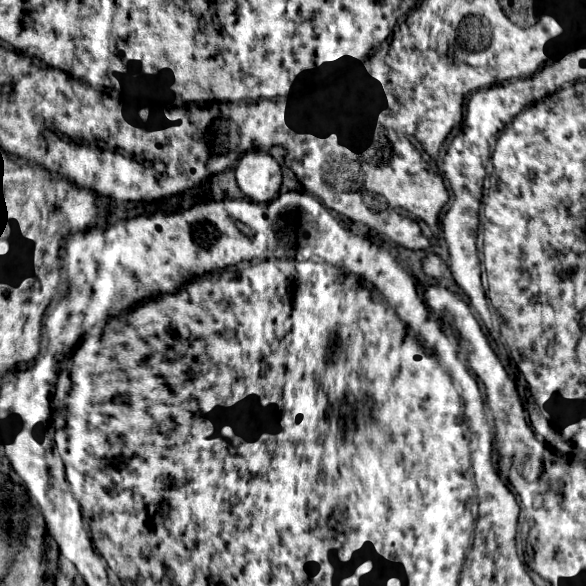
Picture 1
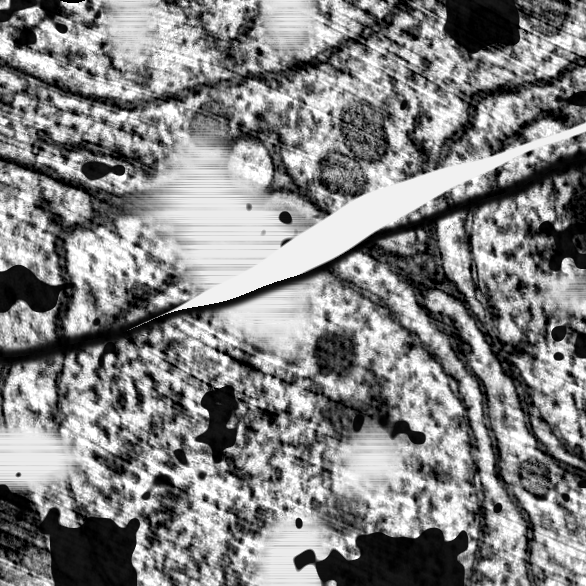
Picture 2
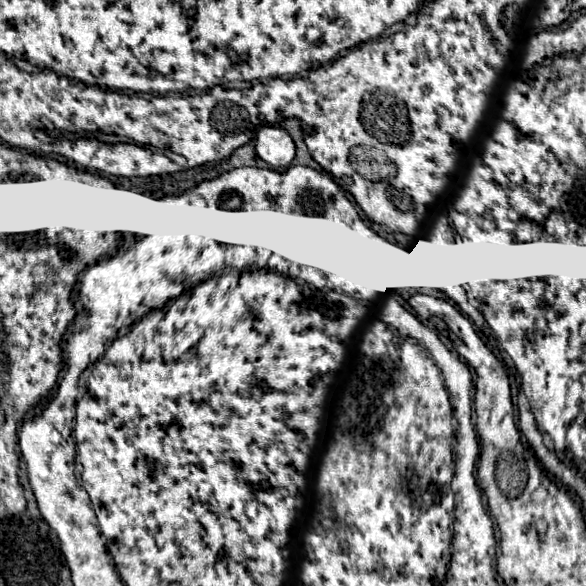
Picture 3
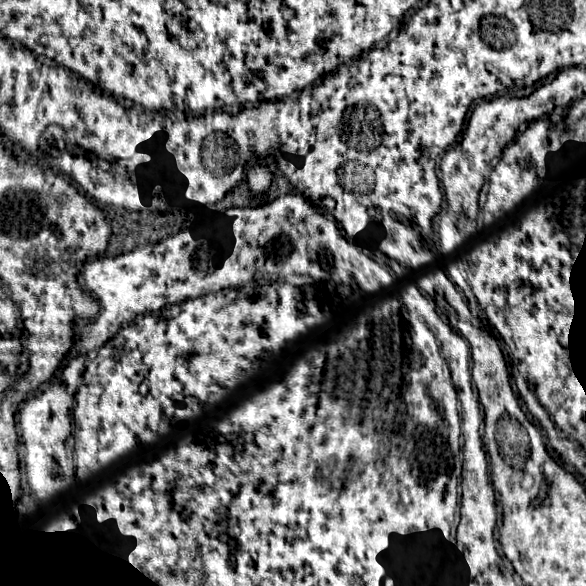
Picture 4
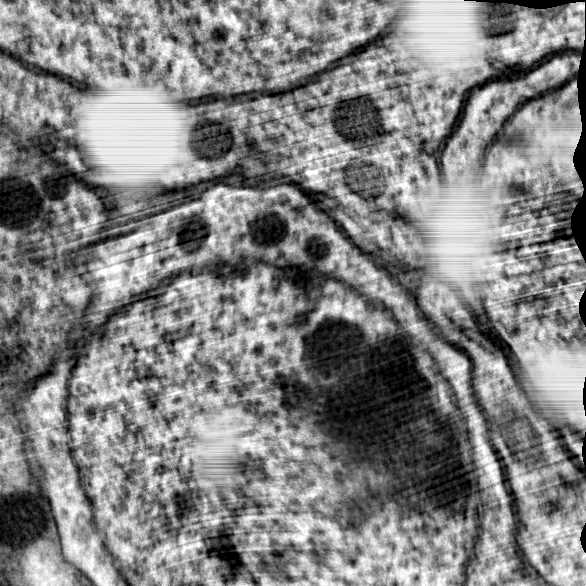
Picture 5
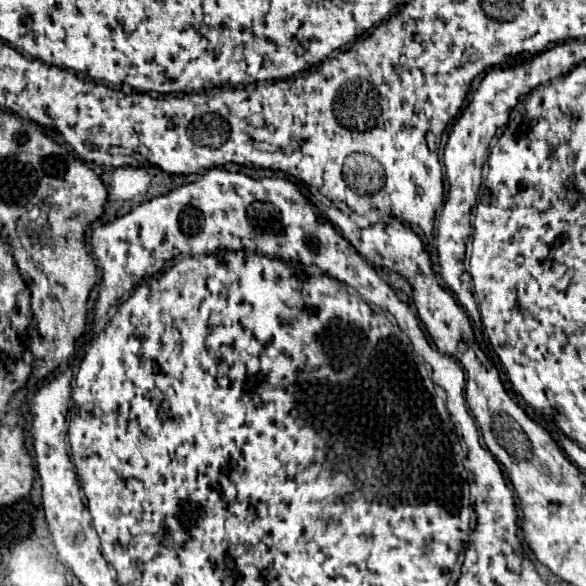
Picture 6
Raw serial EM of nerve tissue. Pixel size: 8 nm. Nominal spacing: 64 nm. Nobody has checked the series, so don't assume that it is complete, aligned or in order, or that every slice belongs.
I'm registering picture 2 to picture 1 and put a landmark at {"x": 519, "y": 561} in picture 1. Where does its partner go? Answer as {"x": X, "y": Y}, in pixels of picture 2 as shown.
{"x": 530, "y": 584}

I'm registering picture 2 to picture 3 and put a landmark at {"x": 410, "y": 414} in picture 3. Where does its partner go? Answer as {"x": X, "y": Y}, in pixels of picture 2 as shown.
{"x": 419, "y": 420}

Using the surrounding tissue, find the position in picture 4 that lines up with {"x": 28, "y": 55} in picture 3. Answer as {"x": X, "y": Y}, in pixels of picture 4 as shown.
{"x": 47, "y": 50}

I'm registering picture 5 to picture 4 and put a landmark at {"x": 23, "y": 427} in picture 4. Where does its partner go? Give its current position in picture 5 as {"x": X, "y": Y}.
{"x": 19, "y": 418}

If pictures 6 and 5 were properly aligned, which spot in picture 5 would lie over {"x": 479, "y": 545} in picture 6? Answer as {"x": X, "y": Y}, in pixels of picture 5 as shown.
{"x": 478, "y": 551}

